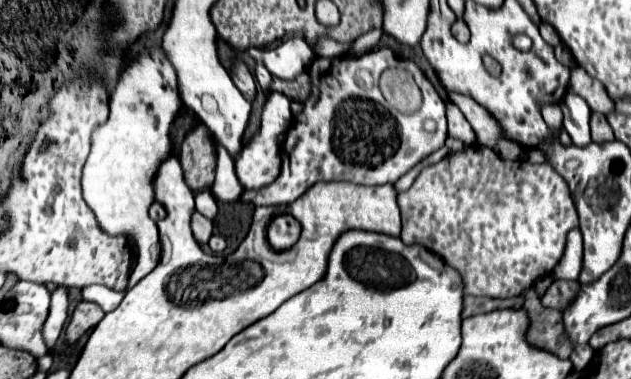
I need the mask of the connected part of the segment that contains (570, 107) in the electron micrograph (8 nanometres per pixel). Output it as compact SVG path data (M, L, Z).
M567 93L561 99L561 109L565 115L563 127L567 129L571 141L577 147L585 147L591 143L591 135L589 135L589 115L591 109L589 105L575 93Z

